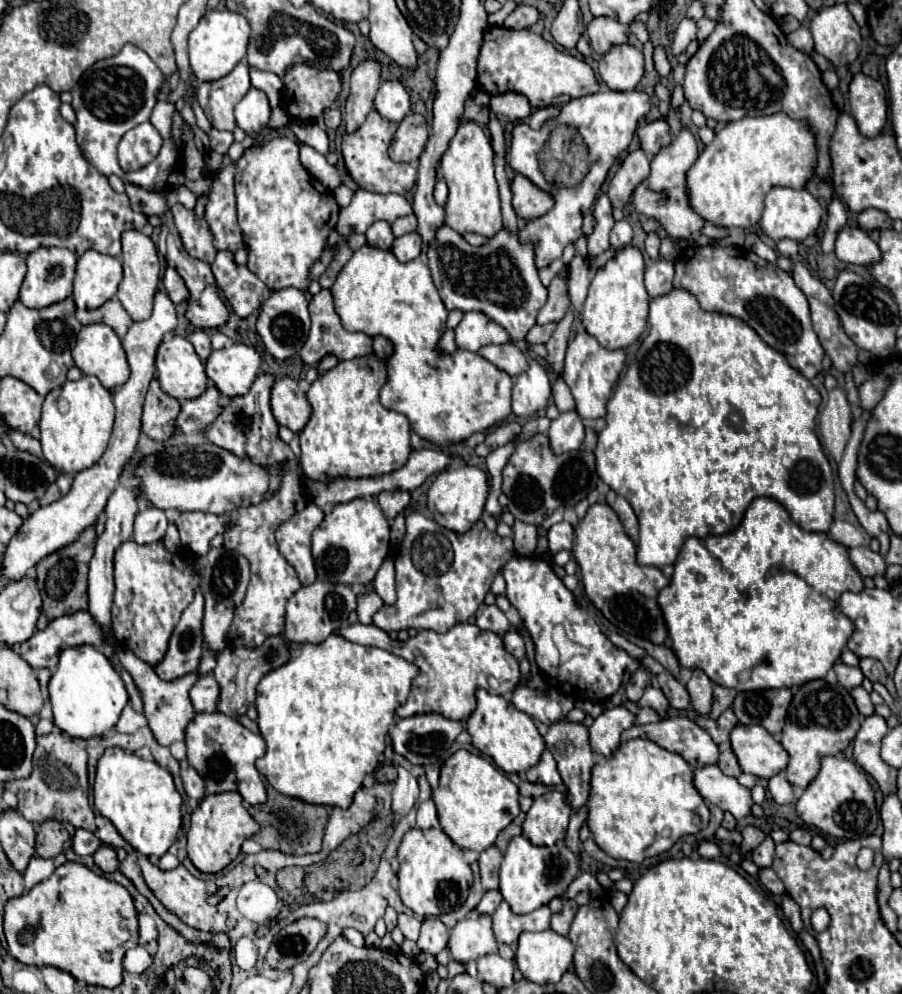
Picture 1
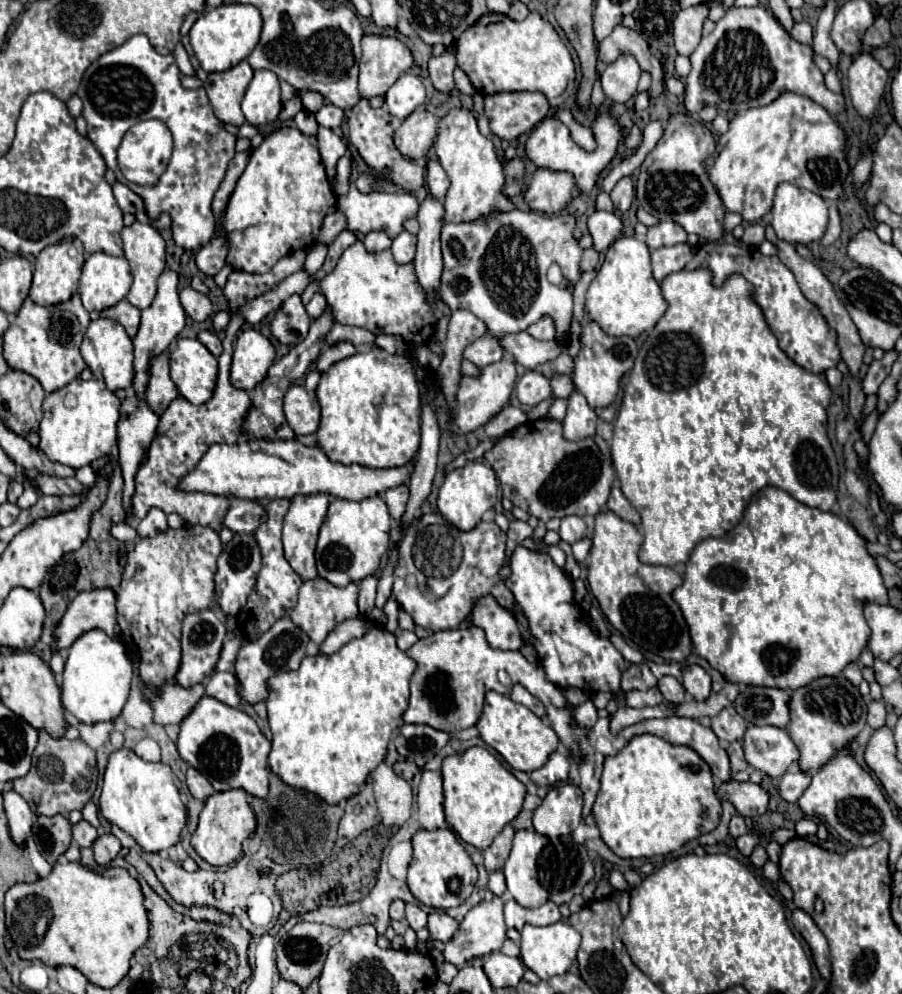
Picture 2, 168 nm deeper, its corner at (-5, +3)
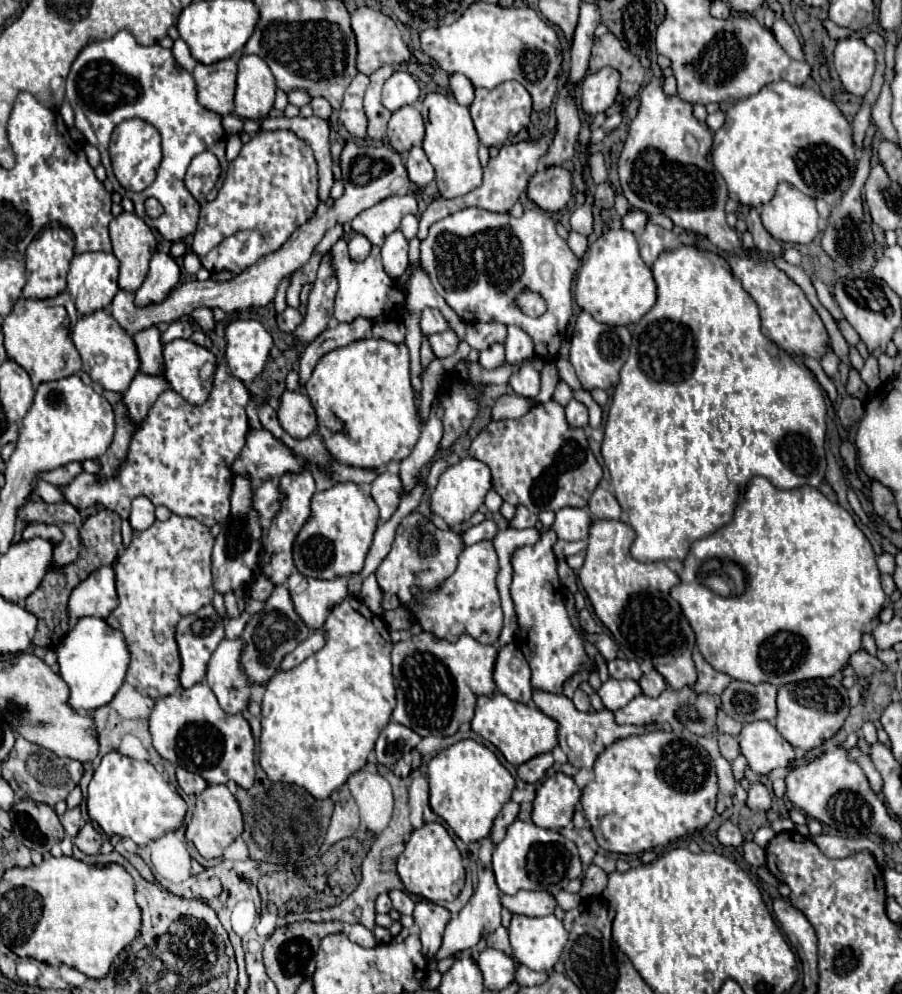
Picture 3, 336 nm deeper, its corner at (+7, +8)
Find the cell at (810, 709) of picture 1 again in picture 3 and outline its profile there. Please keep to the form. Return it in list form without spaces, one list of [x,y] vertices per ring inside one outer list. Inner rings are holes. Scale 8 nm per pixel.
[[[836,675],[828,679],[808,679],[788,683],[778,689],[776,729],[794,749],[812,751],[840,731],[840,727],[848,719],[848,711],[850,711],[848,691],[842,685],[840,677]]]

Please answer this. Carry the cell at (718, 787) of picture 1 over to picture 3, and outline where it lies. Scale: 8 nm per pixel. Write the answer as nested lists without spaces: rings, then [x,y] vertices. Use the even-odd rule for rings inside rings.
[[[754,783],[748,789],[748,799],[746,805],[750,807],[750,811],[768,811],[770,809],[770,793],[762,783]]]

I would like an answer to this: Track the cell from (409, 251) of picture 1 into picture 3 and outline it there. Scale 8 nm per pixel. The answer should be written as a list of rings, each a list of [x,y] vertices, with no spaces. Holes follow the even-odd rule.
[[[400,231],[386,237],[382,245],[382,263],[392,279],[400,279],[408,267],[408,241]]]

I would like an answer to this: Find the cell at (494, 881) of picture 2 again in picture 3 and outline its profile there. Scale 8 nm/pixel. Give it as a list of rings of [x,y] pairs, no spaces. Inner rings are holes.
[[[486,837],[486,839],[482,841],[482,847],[480,847],[480,867],[482,867],[482,869],[488,869],[488,867],[490,867],[492,851],[494,851],[494,845],[492,845],[490,837]]]

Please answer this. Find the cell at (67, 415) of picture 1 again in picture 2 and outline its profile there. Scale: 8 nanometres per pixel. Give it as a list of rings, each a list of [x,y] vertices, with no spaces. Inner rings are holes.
[[[76,378],[68,386],[46,396],[42,410],[44,416],[40,420],[38,448],[52,462],[60,462],[72,468],[82,468],[86,464],[92,464],[96,458],[110,454],[112,448],[116,446],[120,400],[116,398],[114,392],[106,388],[102,380]]]

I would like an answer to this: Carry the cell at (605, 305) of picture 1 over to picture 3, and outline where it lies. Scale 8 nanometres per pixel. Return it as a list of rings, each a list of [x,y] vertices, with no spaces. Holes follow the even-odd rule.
[[[610,229],[598,237],[586,253],[576,275],[576,303],[596,321],[606,325],[632,325],[656,303],[656,283],[650,267],[638,255],[636,237],[626,229]]]

